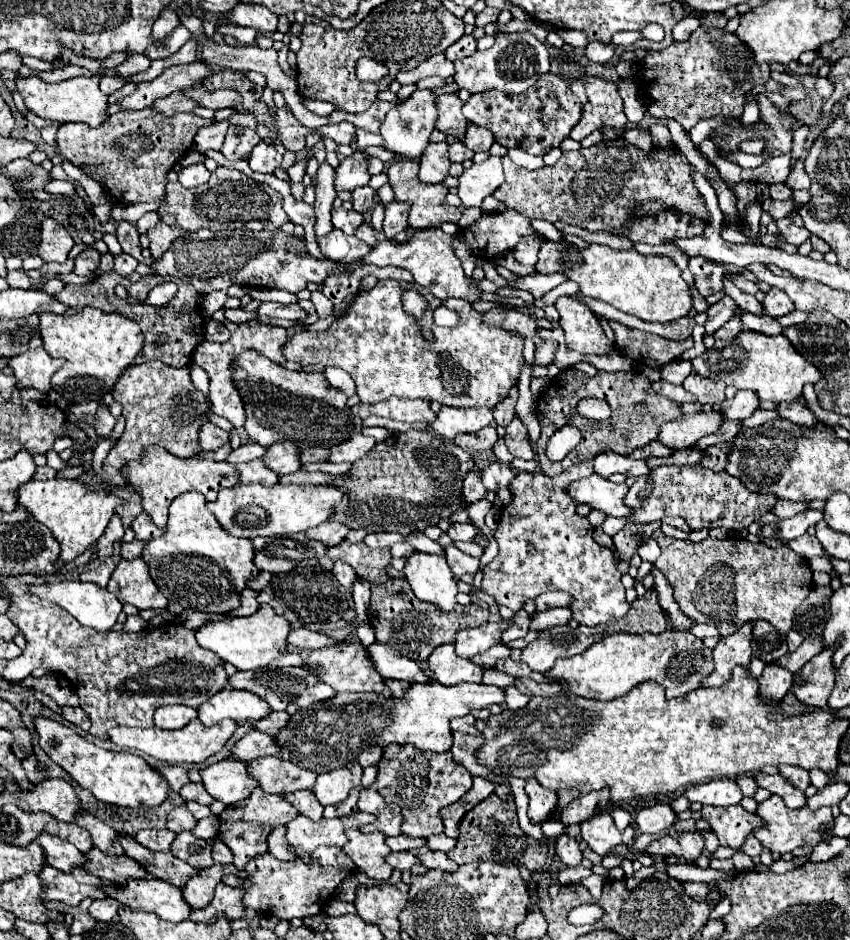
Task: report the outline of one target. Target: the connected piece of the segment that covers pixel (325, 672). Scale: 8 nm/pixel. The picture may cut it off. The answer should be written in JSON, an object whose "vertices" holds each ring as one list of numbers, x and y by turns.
{"vertices":[[339,642,327,648,319,648,319,650,301,650,301,656,305,660,305,668,311,672,315,664,323,666,323,670,317,674,319,680,327,682,329,686,333,686,337,692,375,692,375,694,383,694,385,698,391,696,391,690,385,684,385,678,375,670,369,652,365,650,365,646,361,642]]}

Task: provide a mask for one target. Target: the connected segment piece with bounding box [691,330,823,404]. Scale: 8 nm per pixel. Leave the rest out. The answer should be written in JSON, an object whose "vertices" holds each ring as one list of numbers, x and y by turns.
{"vertices":[[743,330,741,336,733,340,715,340,715,346,705,350,705,354,697,356,691,364,695,372,705,378,721,380,737,390,753,390,761,400,775,404,799,400,805,384,817,384,823,378,823,374,793,348,787,336,765,336,751,330]]}

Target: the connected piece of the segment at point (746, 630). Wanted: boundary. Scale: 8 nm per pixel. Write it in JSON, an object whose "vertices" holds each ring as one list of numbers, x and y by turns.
{"vertices":[[753,622,743,624,733,636,721,638,713,648,715,672,705,680,703,686,723,686,731,680,733,668,737,664,749,666,751,662,751,638,753,638]]}

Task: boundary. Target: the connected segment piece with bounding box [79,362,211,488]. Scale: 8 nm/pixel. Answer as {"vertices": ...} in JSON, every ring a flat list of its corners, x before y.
{"vertices":[[161,362,133,364,123,372,117,388,113,390,113,396,123,406,125,432,109,450,101,474,87,472,79,476,81,480,85,480,85,484,93,484,93,488,101,488,103,482,123,486,125,480,121,476,121,468,131,460,139,460,151,446,163,446,171,454,181,458,191,458,201,452,199,430,205,422,209,422,211,404,205,394,193,386,189,368,171,368]]}

